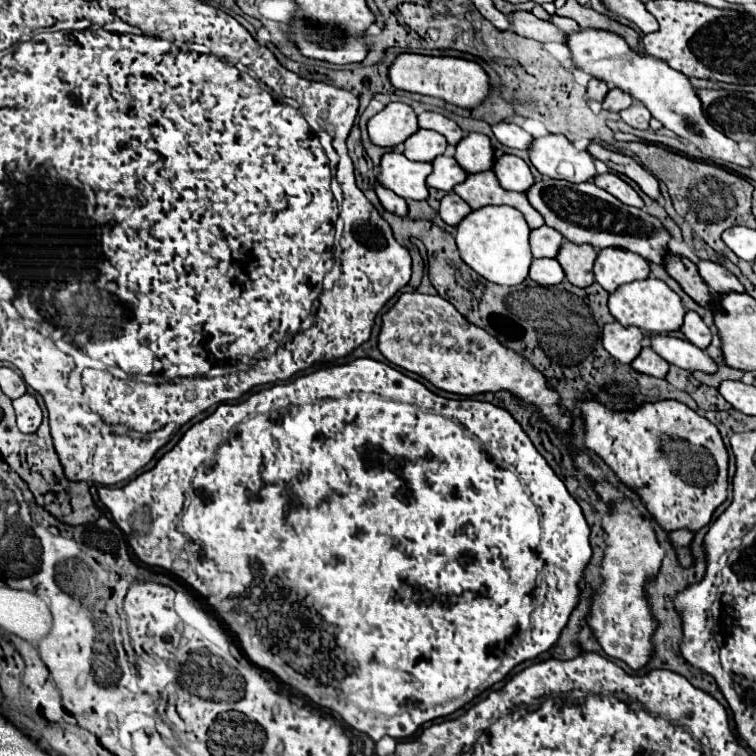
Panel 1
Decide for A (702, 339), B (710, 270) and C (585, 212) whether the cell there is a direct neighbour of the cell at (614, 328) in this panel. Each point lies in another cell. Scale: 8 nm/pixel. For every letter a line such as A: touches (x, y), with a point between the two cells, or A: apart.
A: apart
B: apart
C: apart

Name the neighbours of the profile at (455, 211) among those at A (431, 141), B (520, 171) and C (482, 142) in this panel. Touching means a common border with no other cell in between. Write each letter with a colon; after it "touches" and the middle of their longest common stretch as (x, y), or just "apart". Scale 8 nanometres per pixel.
A: apart
B: apart
C: apart

